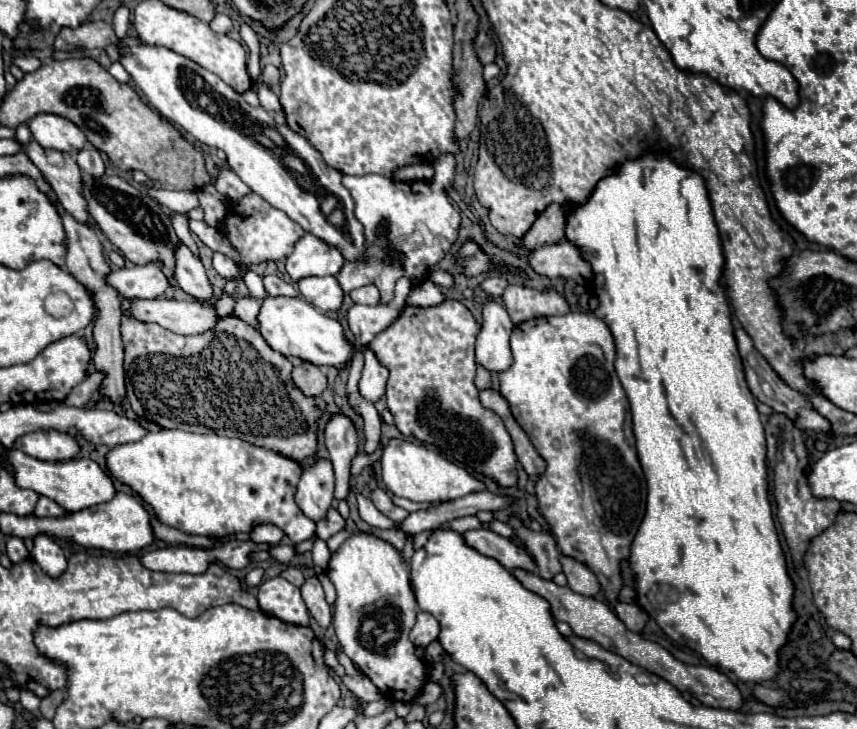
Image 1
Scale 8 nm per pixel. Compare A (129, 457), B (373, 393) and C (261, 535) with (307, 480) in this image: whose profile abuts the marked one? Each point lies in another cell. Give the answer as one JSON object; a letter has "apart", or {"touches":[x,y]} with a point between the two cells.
{"A":{"touches":[295,498]},"B":"apart","C":"apart"}

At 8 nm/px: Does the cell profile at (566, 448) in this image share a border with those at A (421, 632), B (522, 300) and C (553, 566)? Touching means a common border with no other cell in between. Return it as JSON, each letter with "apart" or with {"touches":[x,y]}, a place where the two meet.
{"A":"apart","B":{"touches":[543,316]},"C":{"touches":[556,544]}}

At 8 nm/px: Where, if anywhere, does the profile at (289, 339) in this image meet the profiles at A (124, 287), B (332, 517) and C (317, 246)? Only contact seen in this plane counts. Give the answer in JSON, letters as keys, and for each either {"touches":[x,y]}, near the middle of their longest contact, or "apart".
{"A":"apart","B":"apart","C":"apart"}

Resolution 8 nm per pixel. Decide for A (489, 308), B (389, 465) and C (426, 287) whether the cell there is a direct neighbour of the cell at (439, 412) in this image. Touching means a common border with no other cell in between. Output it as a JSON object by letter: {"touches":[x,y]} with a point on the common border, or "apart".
{"A":{"touches":[475,344]},"B":{"touches":[437,449]},"C":{"touches":[427,306]}}

